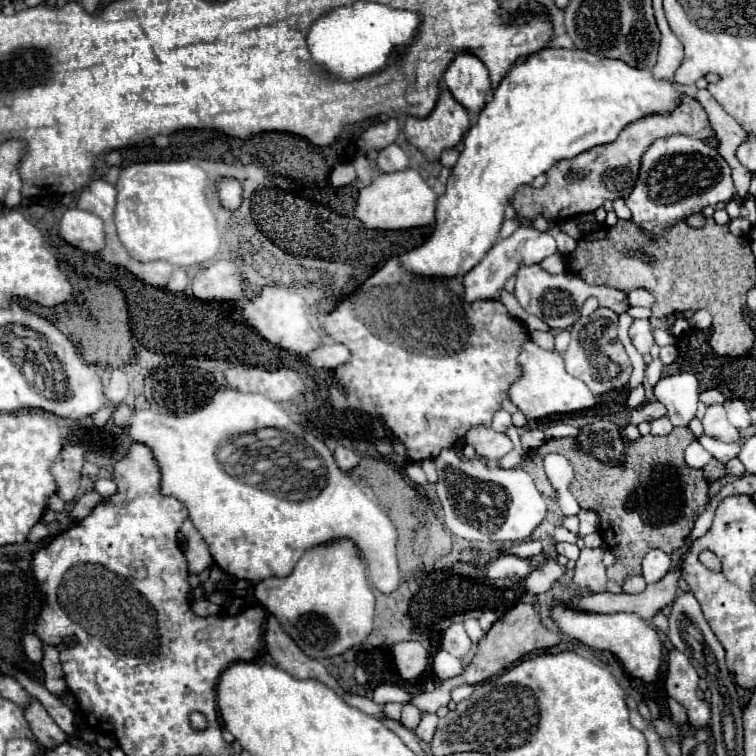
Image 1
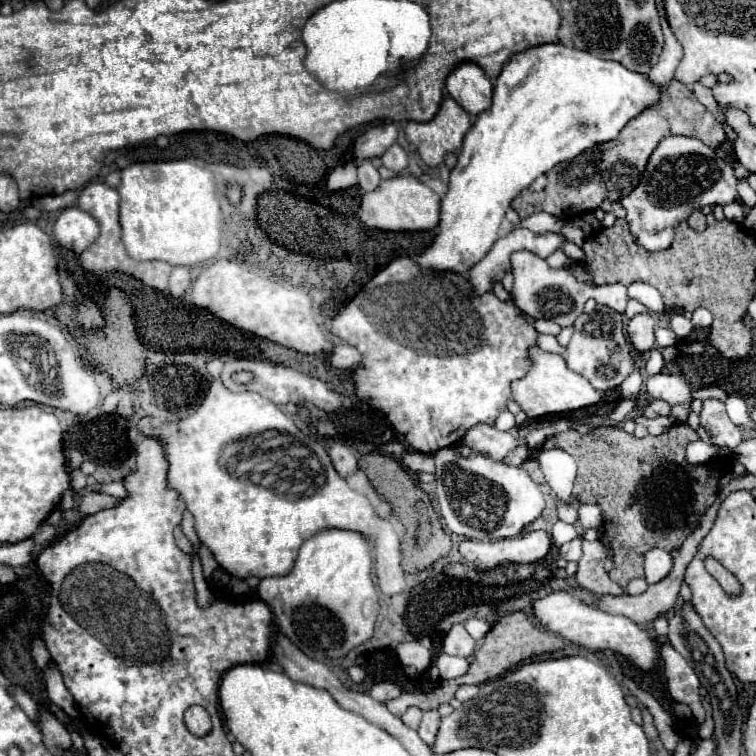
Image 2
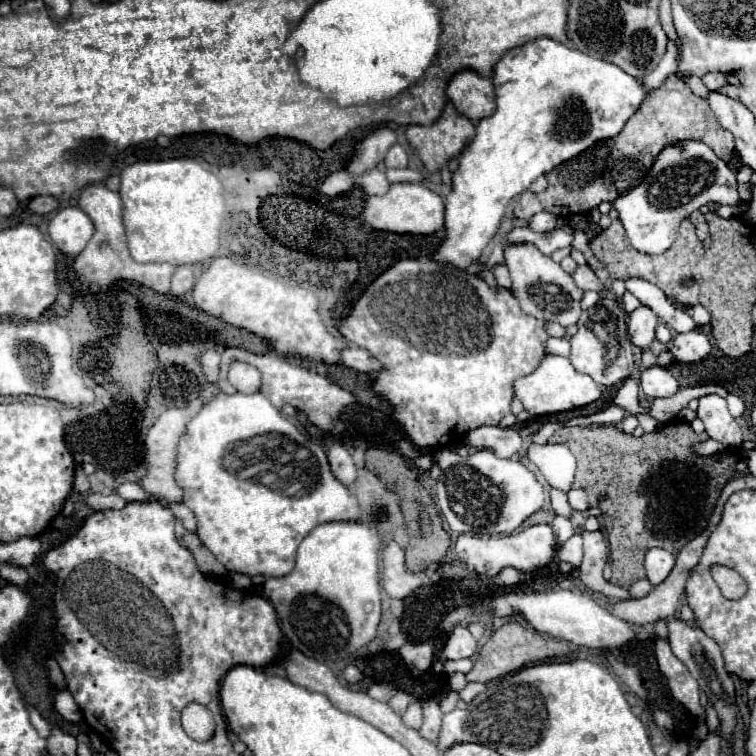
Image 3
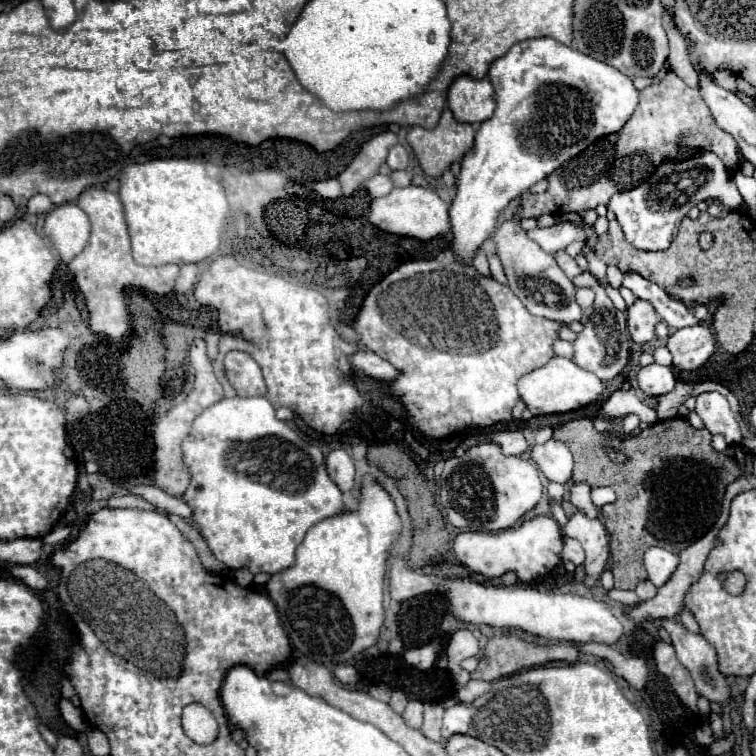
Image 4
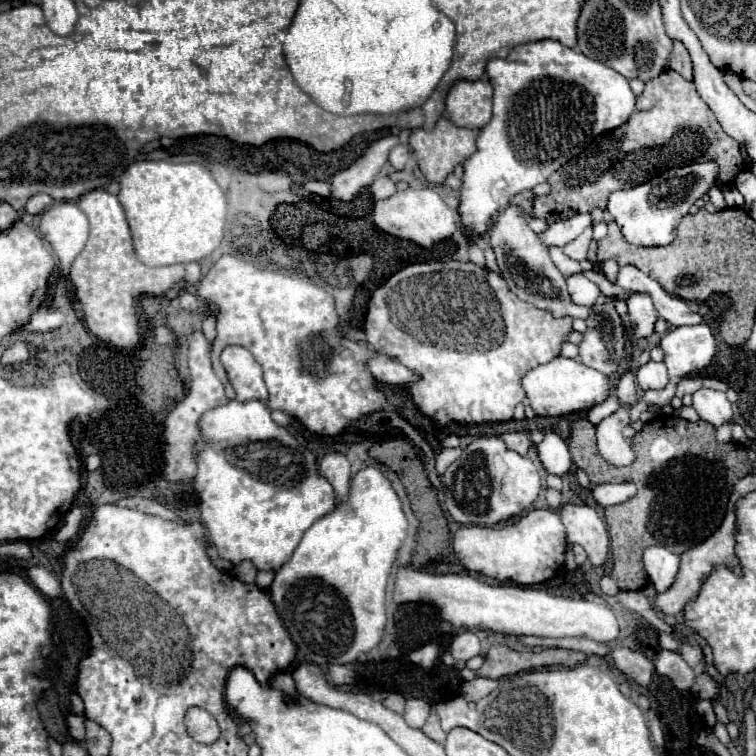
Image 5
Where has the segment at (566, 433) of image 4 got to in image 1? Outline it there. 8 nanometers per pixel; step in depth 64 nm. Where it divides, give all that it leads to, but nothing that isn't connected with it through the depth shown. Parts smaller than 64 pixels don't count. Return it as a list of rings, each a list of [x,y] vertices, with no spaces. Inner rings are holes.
[[[686,426],[674,428],[666,436],[648,434],[640,440],[626,442],[622,464],[610,464],[582,452],[580,446],[576,446],[574,436],[552,438],[540,448],[528,452],[520,462],[520,468],[534,478],[534,484],[542,494],[556,496],[544,474],[542,460],[548,452],[560,452],[568,456],[568,460],[572,460],[576,476],[570,490],[580,508],[594,508],[598,512],[600,536],[616,556],[614,566],[608,568],[608,578],[622,586],[628,576],[636,576],[642,572],[640,562],[648,554],[648,550],[660,548],[670,554],[684,548],[696,518],[706,510],[710,502],[710,482],[704,478],[704,472],[690,468],[684,462],[684,450],[694,440],[696,436]]]

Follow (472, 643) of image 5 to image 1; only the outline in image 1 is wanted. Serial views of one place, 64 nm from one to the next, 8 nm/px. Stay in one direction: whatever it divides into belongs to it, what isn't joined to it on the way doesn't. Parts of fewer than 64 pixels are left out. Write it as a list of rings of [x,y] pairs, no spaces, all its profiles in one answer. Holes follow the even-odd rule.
[[[460,622],[446,628],[444,638],[442,638],[442,648],[446,652],[450,652],[452,656],[458,656],[458,658],[466,656],[472,650],[472,642],[470,642],[470,638],[468,638],[468,634]]]

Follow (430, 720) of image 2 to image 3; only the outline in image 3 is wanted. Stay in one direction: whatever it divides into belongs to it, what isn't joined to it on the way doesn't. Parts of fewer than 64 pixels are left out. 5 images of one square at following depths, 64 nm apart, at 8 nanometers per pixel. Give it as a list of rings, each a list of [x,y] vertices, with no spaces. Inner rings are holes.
[[[428,700],[424,702],[424,724],[420,728],[420,734],[426,738],[426,740],[432,740],[436,742],[438,740],[438,732],[440,732],[440,726],[442,726],[442,710],[438,706],[436,700]]]

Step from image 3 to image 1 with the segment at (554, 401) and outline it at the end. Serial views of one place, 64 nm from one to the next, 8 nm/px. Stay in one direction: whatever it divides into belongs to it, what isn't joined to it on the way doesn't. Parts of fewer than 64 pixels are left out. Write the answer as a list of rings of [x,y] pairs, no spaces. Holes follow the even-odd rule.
[[[534,342],[524,344],[520,352],[520,364],[524,368],[520,380],[516,380],[510,386],[510,400],[518,406],[518,410],[528,418],[528,420],[538,420],[546,418],[550,414],[568,414],[568,412],[578,412],[584,408],[592,408],[598,398],[588,390],[588,386],[580,380],[574,378],[566,372],[564,360],[558,352],[548,352],[536,346]]]

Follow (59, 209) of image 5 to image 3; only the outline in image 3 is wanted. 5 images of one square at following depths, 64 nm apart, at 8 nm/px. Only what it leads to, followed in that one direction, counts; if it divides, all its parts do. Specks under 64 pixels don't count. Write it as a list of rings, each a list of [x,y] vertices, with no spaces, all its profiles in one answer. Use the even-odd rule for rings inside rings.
[[[62,206],[48,222],[48,236],[66,256],[78,256],[92,238],[92,220],[78,206]]]

